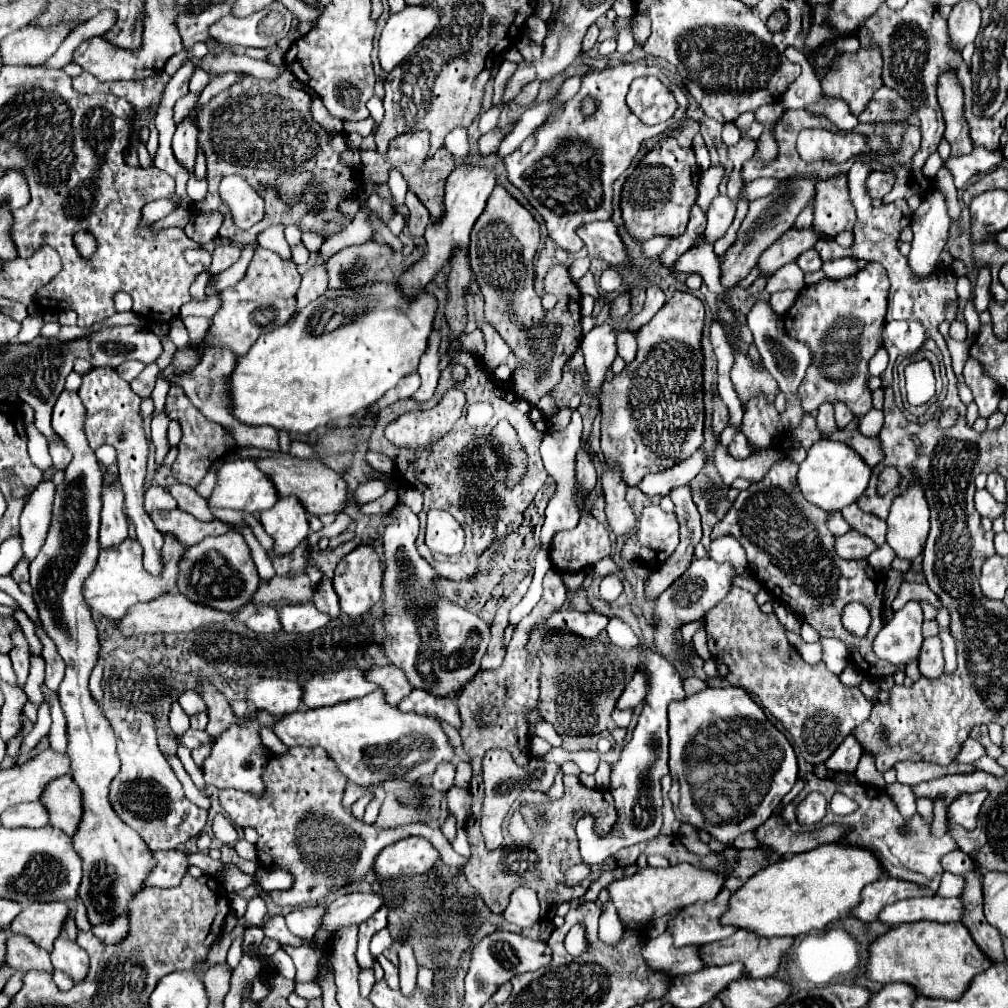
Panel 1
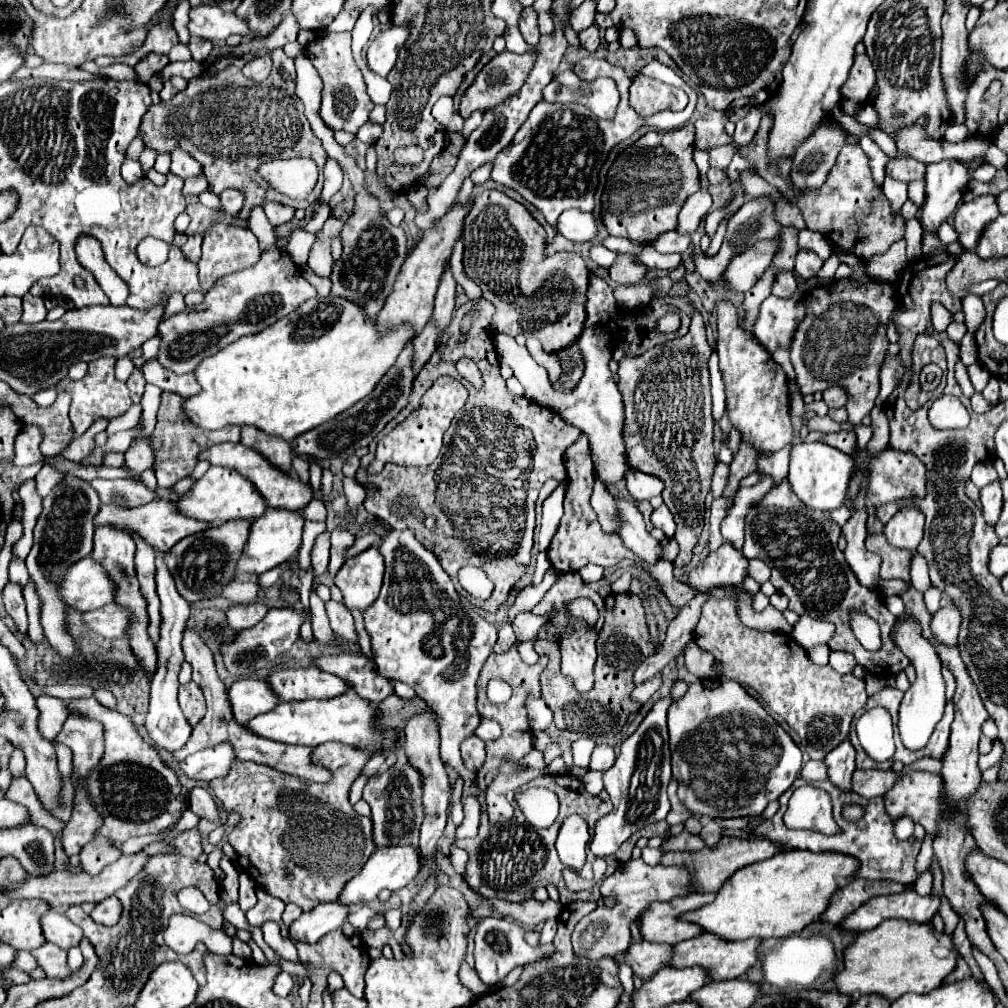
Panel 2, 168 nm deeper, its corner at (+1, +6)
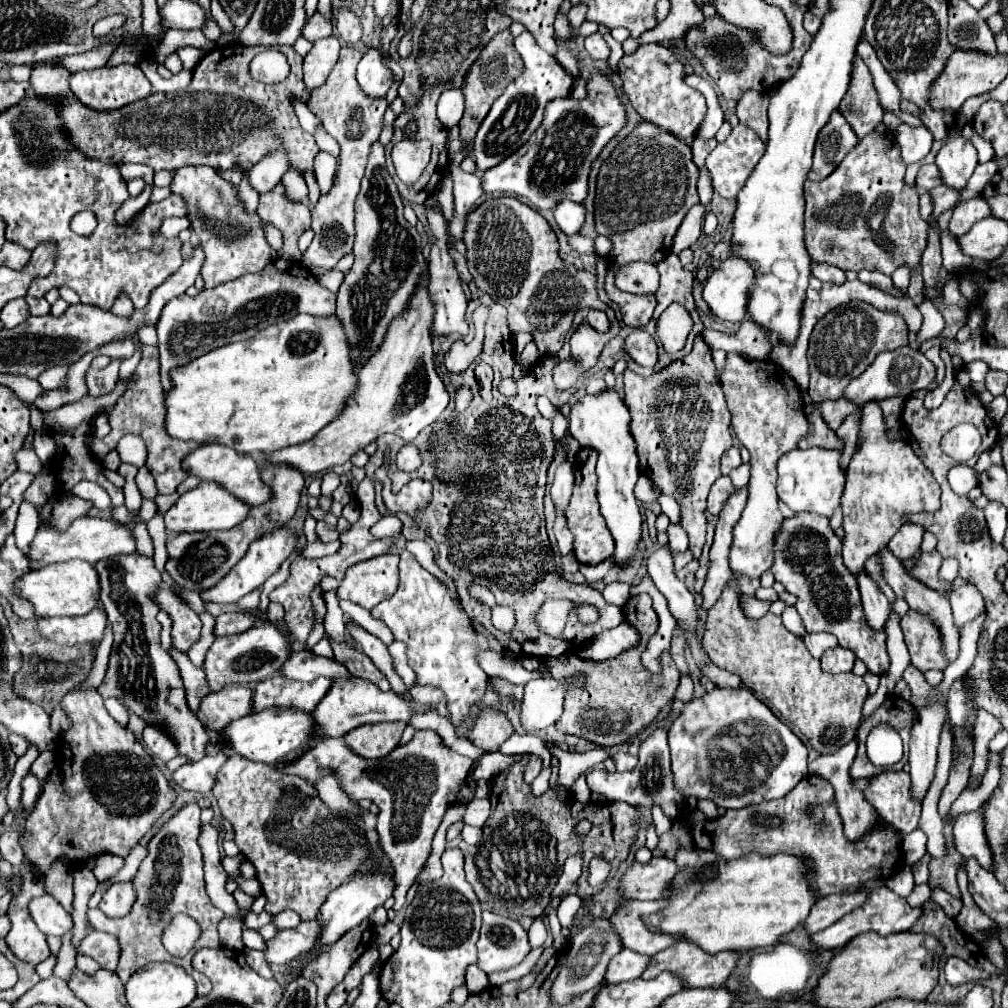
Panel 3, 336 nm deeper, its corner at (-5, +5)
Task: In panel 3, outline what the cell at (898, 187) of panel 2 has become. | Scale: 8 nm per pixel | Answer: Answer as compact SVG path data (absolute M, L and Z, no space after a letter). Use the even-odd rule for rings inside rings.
M901 124L899 128L895 128L893 134L895 134L895 140L901 148L901 158L907 166L923 160L931 150L933 134L925 126L913 128L909 124Z

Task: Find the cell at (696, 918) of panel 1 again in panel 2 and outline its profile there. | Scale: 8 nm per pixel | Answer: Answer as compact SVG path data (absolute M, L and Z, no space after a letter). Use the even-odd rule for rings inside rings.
M691 893L687 897L675 897L671 901L655 901L651 903L639 917L639 933L641 933L641 939L643 941L649 941L649 943L667 943L667 945L677 945L679 941L685 941L685 939L691 939L691 937L697 937L701 935L701 927L697 925L691 925L687 921L681 921L679 915L683 911L693 911L697 907L703 907L707 903L711 903L715 899L715 893Z

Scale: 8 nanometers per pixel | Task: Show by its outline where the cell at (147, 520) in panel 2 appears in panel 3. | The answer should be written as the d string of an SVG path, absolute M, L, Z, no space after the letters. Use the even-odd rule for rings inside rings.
M79 518L75 520L67 532L57 534L55 530L51 530L49 526L43 526L33 544L31 544L31 552L29 558L33 562L43 562L43 564L51 564L51 562L65 562L71 558L79 558L85 560L89 564L95 564L99 560L111 558L115 554L133 554L137 550L135 546L135 536L131 530L127 530L127 524L121 524L117 520L105 520L105 518Z

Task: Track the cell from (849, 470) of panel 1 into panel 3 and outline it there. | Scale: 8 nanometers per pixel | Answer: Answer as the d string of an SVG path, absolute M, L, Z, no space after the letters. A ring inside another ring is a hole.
M791 450L777 464L777 494L793 512L813 512L831 516L841 504L845 486L845 470L841 468L841 450Z

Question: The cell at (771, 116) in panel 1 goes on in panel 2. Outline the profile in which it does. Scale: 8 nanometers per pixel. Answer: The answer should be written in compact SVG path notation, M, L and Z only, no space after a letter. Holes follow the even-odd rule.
M765 113L761 127L755 135L755 141L749 147L739 149L739 153L747 157L749 161L757 163L759 175L767 183L775 185L783 197L787 197L793 205L799 207L801 217L805 219L805 225L809 231L817 231L825 235L833 247L847 249L845 253L851 253L863 261L869 261L873 255L887 253L895 241L903 239L905 221L901 213L893 213L891 203L883 193L883 187L873 181L871 171L869 171L869 157L859 147L859 143L845 145L841 149L837 163L833 165L827 181L819 189L803 189L799 193L799 189L795 189L788 178L792 160L781 159L779 163L770 164L765 159L765 141L767 141L769 127L771 127L771 117Z

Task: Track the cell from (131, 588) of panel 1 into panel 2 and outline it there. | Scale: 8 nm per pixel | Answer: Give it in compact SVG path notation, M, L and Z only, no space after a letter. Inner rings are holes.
M83 557L73 563L59 583L61 601L77 611L93 611L115 601L113 581L97 561Z

